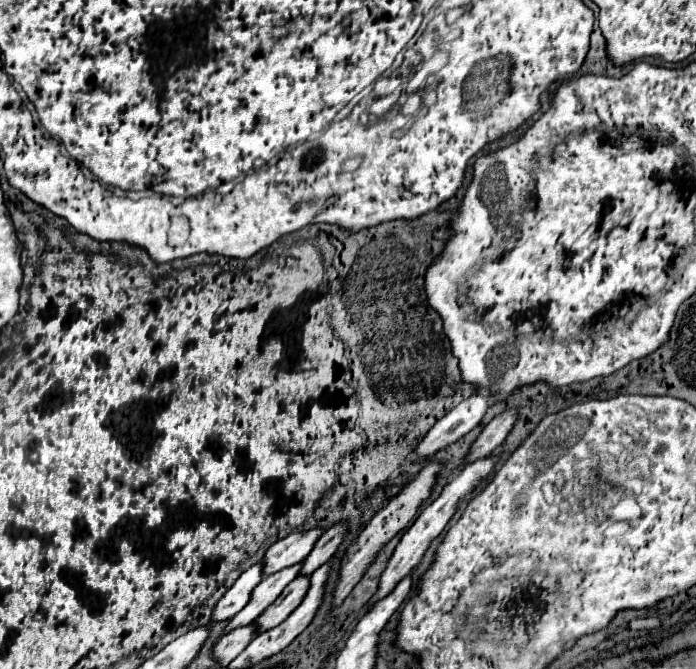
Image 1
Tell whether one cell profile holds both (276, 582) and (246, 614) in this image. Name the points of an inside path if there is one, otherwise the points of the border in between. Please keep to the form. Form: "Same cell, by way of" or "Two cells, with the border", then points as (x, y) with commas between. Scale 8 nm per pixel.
Same cell, by way of (264, 599)

